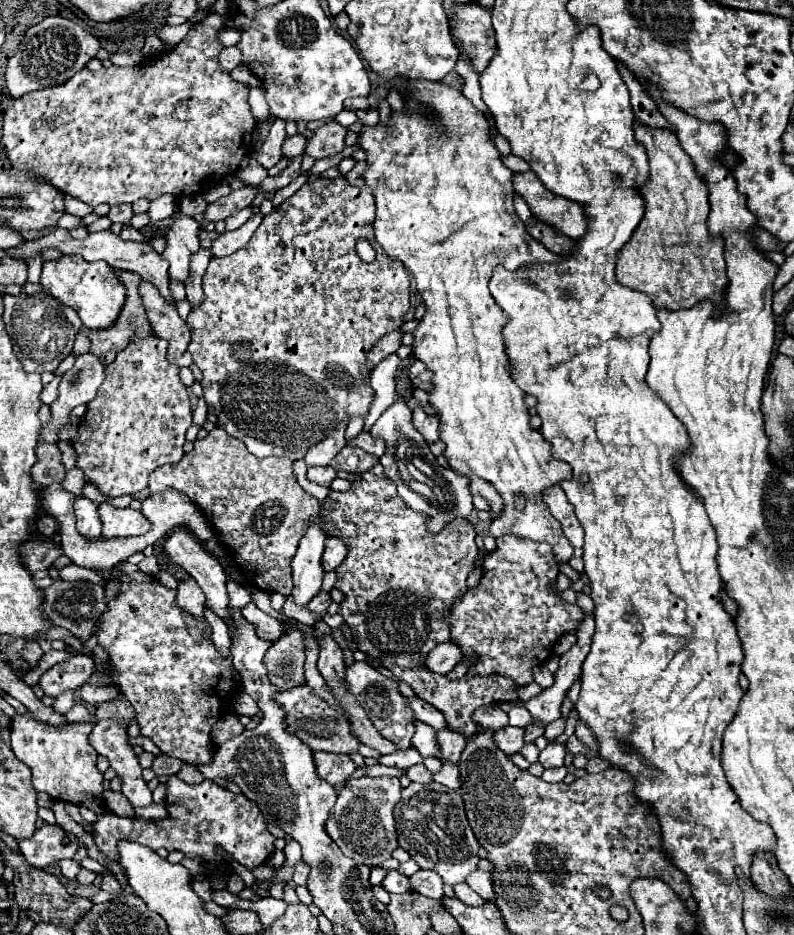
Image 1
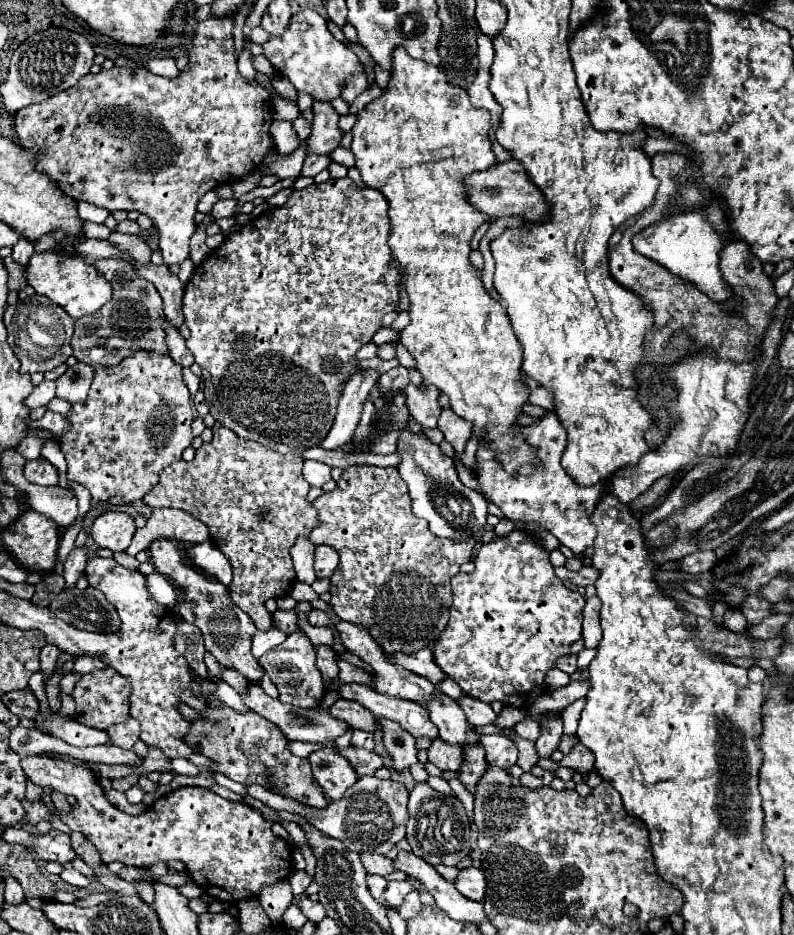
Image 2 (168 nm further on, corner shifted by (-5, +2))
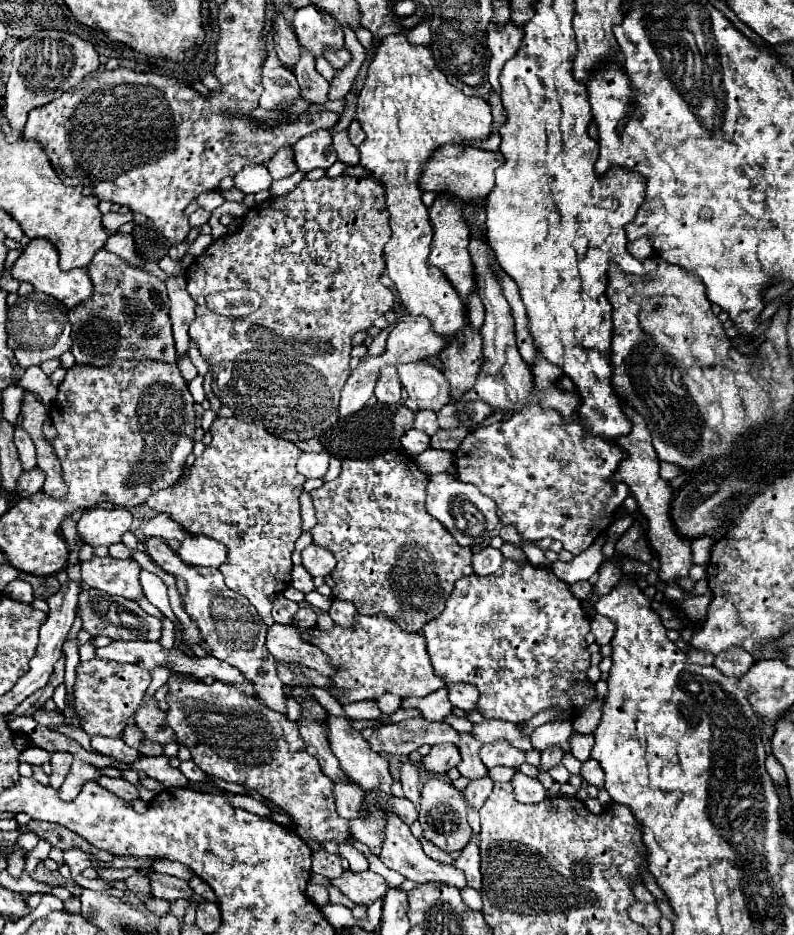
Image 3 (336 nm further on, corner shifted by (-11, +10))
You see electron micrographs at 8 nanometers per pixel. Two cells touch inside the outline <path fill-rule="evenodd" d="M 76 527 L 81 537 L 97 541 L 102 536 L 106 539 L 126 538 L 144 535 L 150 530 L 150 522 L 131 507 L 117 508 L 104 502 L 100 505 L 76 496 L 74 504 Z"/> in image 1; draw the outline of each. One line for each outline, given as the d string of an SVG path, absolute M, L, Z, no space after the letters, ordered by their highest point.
M76 496L74 509L78 534L90 541L97 541L101 536L102 524L98 515L98 506L86 497Z
M104 502L98 506L98 515L102 524L102 538L135 537L150 530L150 522L142 515L141 510L131 507L117 508Z

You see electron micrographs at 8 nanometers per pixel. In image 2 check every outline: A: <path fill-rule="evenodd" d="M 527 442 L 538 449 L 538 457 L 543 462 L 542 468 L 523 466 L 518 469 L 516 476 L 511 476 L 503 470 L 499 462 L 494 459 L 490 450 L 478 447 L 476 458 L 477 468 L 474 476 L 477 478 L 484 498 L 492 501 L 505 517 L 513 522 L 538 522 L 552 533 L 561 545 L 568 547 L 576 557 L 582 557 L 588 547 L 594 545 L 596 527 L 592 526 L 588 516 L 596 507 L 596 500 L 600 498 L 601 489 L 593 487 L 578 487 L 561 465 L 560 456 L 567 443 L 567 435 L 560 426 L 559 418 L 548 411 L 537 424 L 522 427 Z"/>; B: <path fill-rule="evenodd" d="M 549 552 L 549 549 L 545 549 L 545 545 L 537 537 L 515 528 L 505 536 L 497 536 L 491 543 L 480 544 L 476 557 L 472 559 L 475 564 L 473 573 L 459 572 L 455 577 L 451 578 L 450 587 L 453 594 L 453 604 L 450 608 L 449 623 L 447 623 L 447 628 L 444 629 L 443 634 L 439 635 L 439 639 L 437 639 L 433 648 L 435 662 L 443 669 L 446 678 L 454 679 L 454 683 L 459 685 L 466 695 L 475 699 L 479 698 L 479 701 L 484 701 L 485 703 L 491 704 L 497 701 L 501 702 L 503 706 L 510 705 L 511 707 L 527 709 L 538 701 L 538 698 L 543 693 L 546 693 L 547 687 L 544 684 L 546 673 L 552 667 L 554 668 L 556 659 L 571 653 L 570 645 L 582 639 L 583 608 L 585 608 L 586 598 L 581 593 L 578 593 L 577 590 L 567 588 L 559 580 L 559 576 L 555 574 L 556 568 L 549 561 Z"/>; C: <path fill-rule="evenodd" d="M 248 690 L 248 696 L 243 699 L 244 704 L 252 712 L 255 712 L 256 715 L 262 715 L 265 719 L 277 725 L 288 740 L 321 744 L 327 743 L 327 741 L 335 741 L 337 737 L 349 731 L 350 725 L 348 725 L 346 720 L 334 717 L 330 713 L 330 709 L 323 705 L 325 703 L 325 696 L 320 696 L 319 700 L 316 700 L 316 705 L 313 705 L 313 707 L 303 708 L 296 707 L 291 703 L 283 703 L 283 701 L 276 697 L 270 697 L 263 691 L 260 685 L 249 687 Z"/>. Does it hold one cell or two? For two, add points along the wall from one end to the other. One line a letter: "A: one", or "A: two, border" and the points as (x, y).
A: one
B: one
C: one

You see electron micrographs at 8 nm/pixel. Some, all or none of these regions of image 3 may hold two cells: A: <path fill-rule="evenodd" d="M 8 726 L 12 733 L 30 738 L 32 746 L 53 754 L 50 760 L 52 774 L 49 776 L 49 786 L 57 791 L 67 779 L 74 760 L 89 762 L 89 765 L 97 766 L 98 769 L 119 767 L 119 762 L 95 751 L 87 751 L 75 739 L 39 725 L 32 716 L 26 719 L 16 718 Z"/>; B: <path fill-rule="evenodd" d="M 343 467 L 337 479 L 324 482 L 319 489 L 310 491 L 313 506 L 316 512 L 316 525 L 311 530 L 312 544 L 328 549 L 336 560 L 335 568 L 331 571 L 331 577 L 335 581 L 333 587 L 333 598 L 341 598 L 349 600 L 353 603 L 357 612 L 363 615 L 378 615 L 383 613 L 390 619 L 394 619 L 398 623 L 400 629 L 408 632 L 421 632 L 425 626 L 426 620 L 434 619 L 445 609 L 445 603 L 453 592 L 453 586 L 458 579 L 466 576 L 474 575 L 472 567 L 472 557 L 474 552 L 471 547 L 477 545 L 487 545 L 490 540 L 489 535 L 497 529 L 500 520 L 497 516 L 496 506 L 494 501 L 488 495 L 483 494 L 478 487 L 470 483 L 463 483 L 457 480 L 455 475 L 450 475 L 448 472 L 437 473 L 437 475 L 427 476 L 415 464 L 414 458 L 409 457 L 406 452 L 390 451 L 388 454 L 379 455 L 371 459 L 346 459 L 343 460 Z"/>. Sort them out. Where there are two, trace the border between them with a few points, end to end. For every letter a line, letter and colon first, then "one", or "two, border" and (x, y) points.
A: two, border (52, 753), (55, 750), (61, 750), (68, 752), (75, 759)
B: two, border (429, 476), (426, 486), (426, 509), (462, 546), (470, 548)

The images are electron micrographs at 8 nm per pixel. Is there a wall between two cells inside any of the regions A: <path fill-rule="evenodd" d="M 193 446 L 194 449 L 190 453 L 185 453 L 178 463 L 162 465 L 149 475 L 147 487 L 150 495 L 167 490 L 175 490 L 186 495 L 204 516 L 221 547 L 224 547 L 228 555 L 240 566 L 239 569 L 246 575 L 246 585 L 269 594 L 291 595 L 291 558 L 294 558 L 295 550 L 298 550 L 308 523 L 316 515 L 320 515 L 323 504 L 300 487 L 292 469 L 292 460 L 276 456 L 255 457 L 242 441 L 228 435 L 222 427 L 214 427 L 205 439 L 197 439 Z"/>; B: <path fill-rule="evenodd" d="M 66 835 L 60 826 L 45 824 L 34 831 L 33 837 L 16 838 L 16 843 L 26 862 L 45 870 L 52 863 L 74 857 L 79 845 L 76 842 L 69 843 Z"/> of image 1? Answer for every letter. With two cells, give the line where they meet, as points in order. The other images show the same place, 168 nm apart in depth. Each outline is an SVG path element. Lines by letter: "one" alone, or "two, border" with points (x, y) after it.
A: one
B: one

